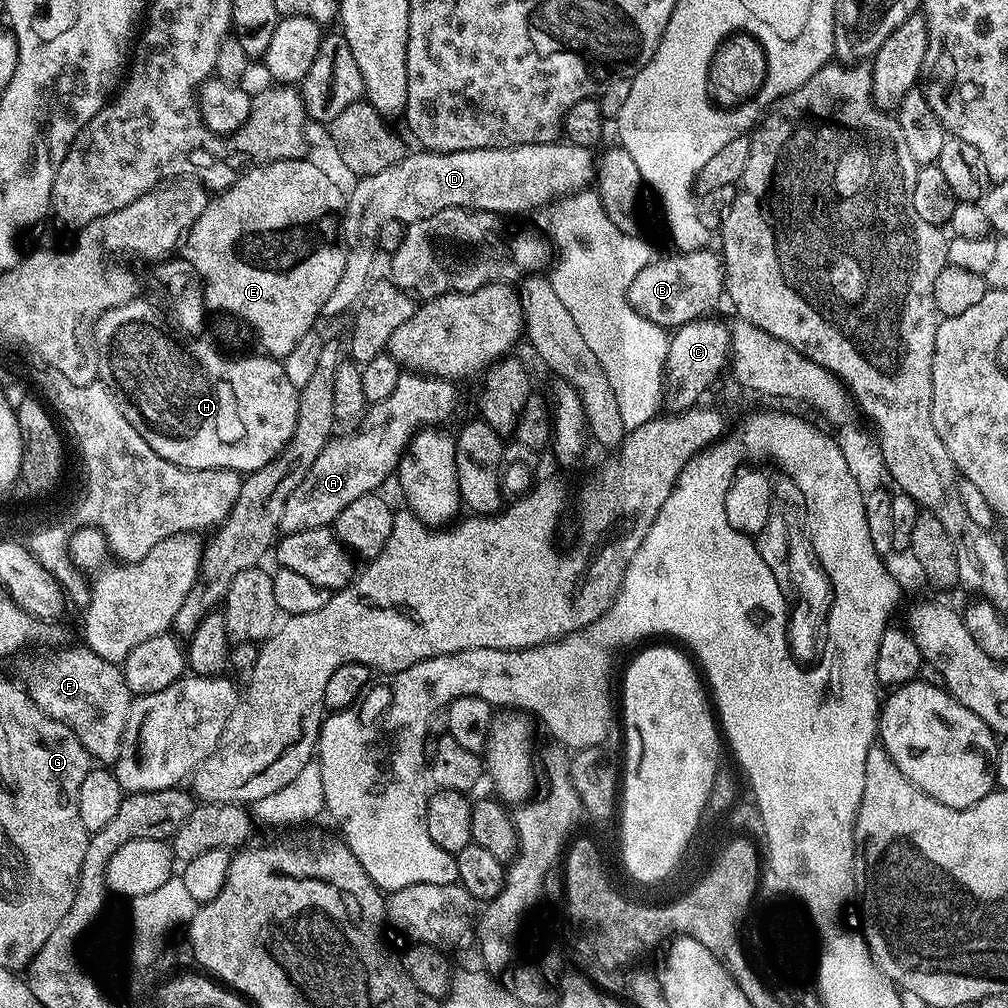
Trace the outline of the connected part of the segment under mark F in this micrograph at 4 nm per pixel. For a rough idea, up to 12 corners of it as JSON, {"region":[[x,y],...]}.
{"region":[[87,647],[42,665],[30,695],[115,762],[134,697]]}

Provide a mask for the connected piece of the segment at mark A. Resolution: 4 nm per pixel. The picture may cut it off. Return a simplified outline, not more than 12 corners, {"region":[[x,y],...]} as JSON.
{"region":[[405,371],[286,498],[280,532],[335,525],[395,473],[419,429],[456,408],[453,381]]}

